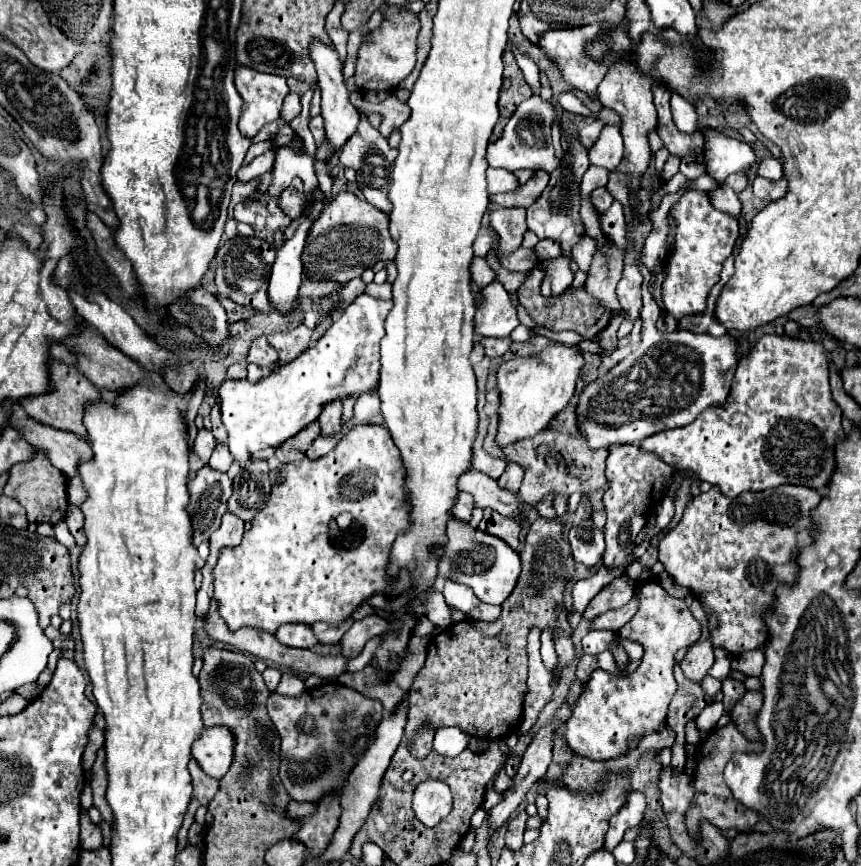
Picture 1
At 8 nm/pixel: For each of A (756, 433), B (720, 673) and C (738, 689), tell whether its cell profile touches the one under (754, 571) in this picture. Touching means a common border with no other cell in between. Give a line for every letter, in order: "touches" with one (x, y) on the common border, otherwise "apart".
A: touches (765, 489)
B: touches (724, 649)
C: apart

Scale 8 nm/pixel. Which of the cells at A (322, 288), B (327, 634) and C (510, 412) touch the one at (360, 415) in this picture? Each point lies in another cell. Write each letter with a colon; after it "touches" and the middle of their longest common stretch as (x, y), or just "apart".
A: apart
B: apart
C: apart

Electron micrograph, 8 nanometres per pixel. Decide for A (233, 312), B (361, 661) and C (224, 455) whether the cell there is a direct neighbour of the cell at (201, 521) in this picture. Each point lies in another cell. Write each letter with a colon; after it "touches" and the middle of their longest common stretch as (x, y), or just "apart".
A: apart
B: apart
C: touches (213, 468)

